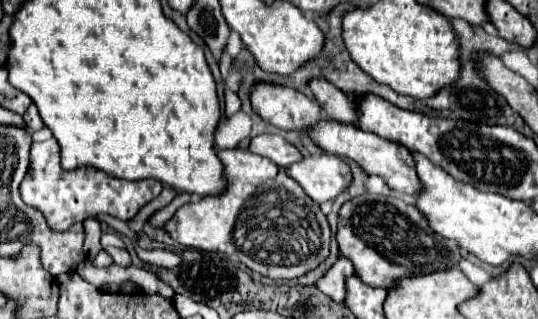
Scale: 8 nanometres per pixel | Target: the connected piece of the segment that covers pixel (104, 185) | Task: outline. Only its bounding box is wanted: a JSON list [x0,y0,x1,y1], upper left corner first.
[19,139,161,231]

